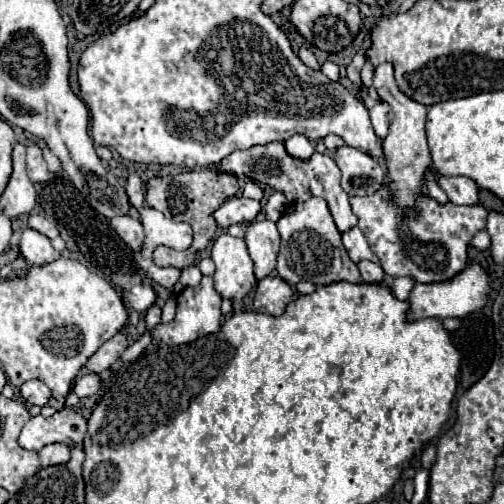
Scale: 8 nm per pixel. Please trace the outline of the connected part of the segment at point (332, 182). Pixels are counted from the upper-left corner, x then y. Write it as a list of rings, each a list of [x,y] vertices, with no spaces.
[[[273,142],[273,144],[265,144],[265,146],[253,146],[247,150],[231,152],[229,156],[225,156],[225,160],[217,162],[215,168],[221,172],[227,172],[227,174],[235,174],[235,176],[247,176],[253,182],[259,182],[259,184],[265,184],[273,190],[279,190],[285,194],[285,198],[289,202],[305,202],[311,196],[325,198],[339,232],[345,232],[357,224],[357,218],[349,206],[349,194],[339,184],[341,172],[337,168],[335,160],[329,158],[327,154],[313,152],[311,158],[301,160],[301,158],[293,158],[285,150],[283,142]]]

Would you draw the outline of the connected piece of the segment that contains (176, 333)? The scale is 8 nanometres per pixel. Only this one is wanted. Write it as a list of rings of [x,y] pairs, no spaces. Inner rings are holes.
[[[203,276],[197,286],[189,286],[177,296],[175,320],[169,324],[159,324],[153,330],[153,338],[159,342],[165,342],[169,346],[177,346],[177,344],[187,344],[187,342],[193,342],[201,336],[213,334],[221,326],[221,310],[219,308],[221,308],[221,296],[213,288],[213,278]]]

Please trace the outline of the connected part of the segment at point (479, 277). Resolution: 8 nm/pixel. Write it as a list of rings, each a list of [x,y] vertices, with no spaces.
[[[469,262],[453,280],[445,280],[445,284],[417,284],[411,290],[409,296],[409,320],[419,318],[455,318],[455,316],[467,316],[487,304],[487,298],[491,294],[491,278],[487,270],[479,262]]]

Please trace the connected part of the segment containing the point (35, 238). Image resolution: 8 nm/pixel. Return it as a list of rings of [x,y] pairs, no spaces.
[[[25,228],[21,234],[21,242],[19,242],[21,254],[25,256],[27,262],[35,262],[35,264],[47,264],[57,260],[61,254],[51,246],[51,240],[33,230],[33,228]]]

